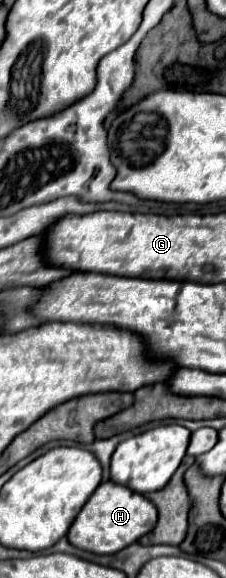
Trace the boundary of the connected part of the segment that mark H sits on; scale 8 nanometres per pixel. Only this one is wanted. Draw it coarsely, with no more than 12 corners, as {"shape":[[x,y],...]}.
{"shape":[[102,483],[68,541],[112,555],[156,525],[156,507],[124,485]]}

